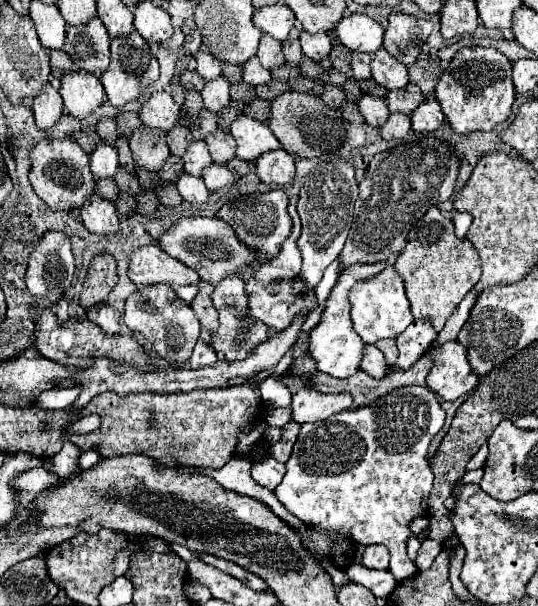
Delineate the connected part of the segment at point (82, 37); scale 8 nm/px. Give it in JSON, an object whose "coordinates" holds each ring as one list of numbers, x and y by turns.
{"coordinates":[[95,16,83,26,67,26,67,42,63,50,73,60,75,70,99,76,109,66,109,42,105,26]]}

